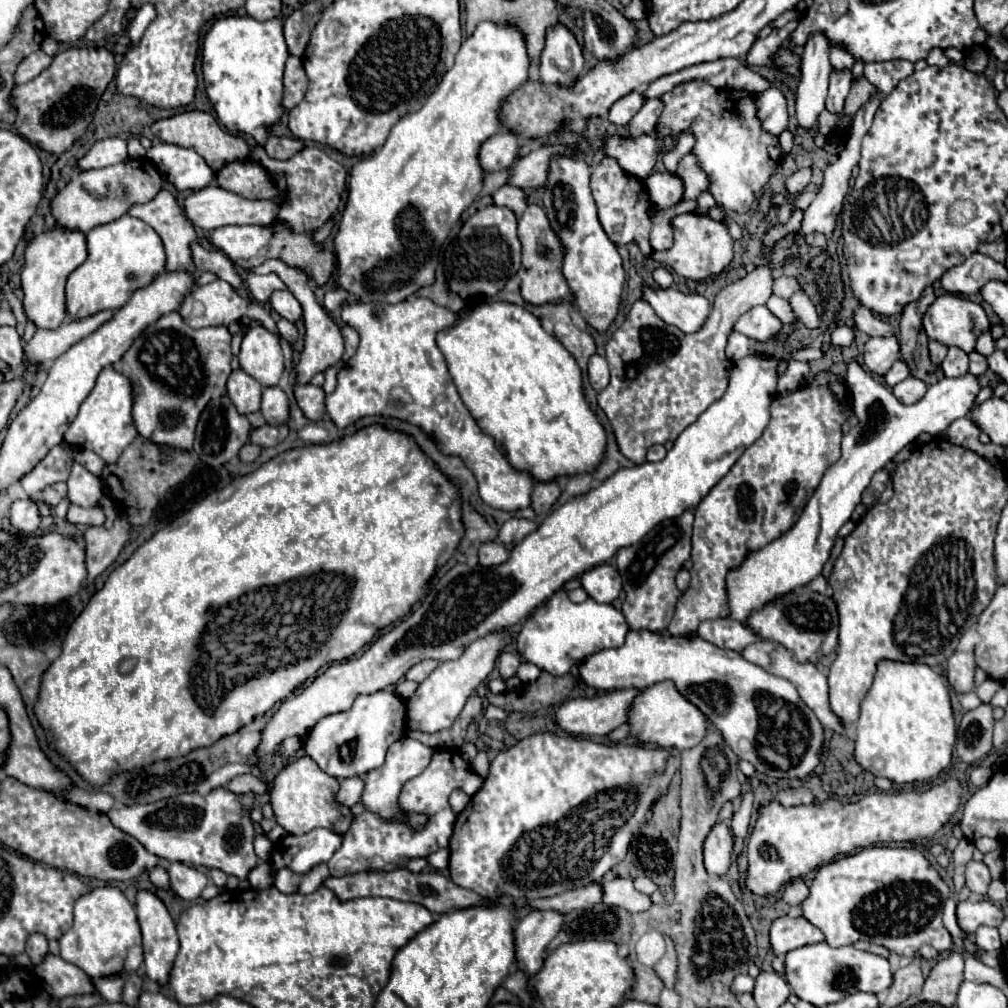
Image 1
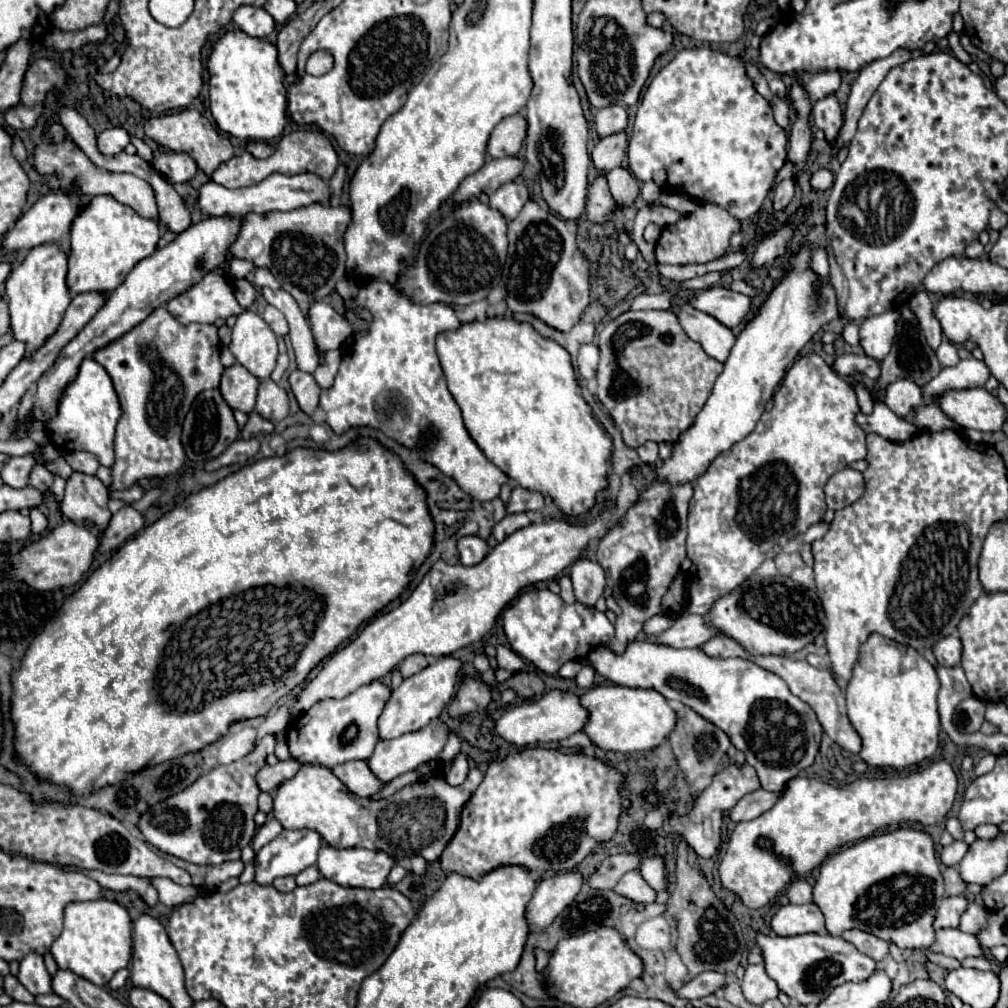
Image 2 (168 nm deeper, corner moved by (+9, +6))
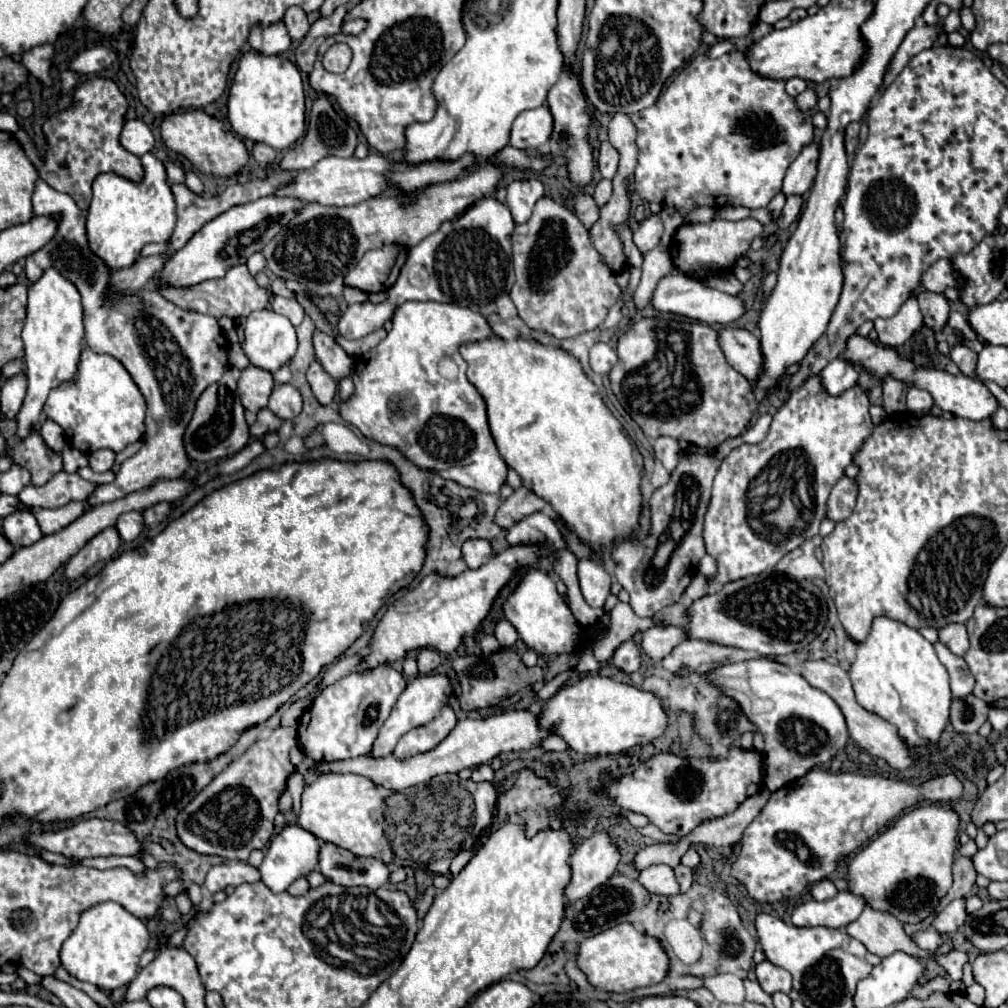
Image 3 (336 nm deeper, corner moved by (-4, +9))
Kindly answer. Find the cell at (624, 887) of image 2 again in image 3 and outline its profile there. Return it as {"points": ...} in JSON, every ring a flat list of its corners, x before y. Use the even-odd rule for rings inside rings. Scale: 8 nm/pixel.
{"points":[[653,865,641,871,639,883,655,895,677,895,679,893,679,883,675,879,675,873,669,865]]}

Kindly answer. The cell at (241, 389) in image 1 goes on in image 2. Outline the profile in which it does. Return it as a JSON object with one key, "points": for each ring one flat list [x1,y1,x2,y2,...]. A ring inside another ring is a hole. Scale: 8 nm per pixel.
{"points":[[232,364,224,370,220,392,232,410,252,412,256,404,256,390,260,380,252,376,242,364]]}

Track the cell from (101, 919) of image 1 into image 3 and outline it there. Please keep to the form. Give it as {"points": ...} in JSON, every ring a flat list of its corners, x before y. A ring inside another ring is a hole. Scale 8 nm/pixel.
{"points":[[99,903,81,915,77,929,63,943,61,965,71,977,97,985,103,991,125,987,137,975,139,957,149,945,149,931,145,923,123,909,119,903]]}

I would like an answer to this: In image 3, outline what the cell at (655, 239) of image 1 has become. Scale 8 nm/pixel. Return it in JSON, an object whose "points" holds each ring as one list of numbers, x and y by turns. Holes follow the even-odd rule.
{"points":[[649,215,633,231,633,243,639,247,641,253,647,253,655,245,659,245,661,237,663,237,663,223,661,223,659,215]]}

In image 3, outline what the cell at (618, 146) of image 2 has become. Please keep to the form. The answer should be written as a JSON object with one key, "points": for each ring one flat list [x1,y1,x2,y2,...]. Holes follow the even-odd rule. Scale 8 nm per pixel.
{"points":[[603,141,599,147,599,159,597,159,597,167,599,167,601,175,605,179,613,179,613,175,617,171,617,163,619,163,619,153,611,147,609,141]]}

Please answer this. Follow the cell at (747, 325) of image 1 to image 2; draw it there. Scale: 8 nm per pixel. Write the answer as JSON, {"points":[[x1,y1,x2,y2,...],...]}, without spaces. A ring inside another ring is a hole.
{"points":[[722,286,702,290,700,294,688,296,688,300,692,302,694,308,708,312,710,316,714,316,718,322,722,322,728,328,734,328,740,322,744,322,752,308,752,302,748,296,732,292]]}

